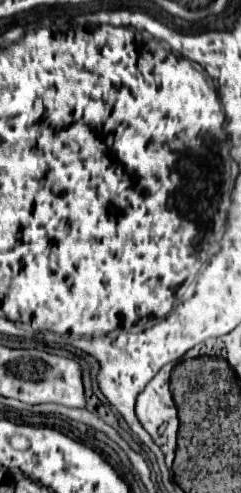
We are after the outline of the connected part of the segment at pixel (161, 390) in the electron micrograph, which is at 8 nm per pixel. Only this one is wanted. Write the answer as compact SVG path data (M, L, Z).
M166 364L158 376L140 392L136 400L136 416L142 428L152 436L166 456L166 466L172 468L176 436L178 436L178 410L170 392L170 374L174 364Z

